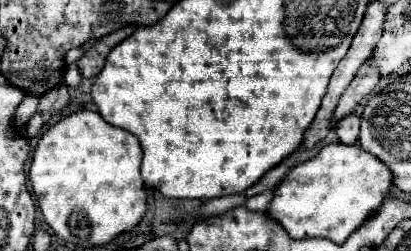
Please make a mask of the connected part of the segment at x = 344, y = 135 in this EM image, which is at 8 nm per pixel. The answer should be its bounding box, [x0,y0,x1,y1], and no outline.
[335,115,359,145]

